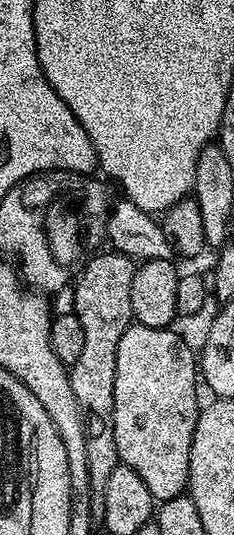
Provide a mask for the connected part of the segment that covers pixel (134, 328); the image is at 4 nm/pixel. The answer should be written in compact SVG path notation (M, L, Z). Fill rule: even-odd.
M135 322L120 337L120 349L116 349L116 393L114 394L114 436L116 437L116 449L119 460L125 466L136 469L140 473L140 481L148 485L148 493L152 493L155 501L165 501L183 494L187 490L190 481L190 450L192 449L192 437L196 429L196 421L200 410L198 403L198 387L200 388L200 363L196 358L196 351L189 347L180 336L170 327L145 327L143 323Z

